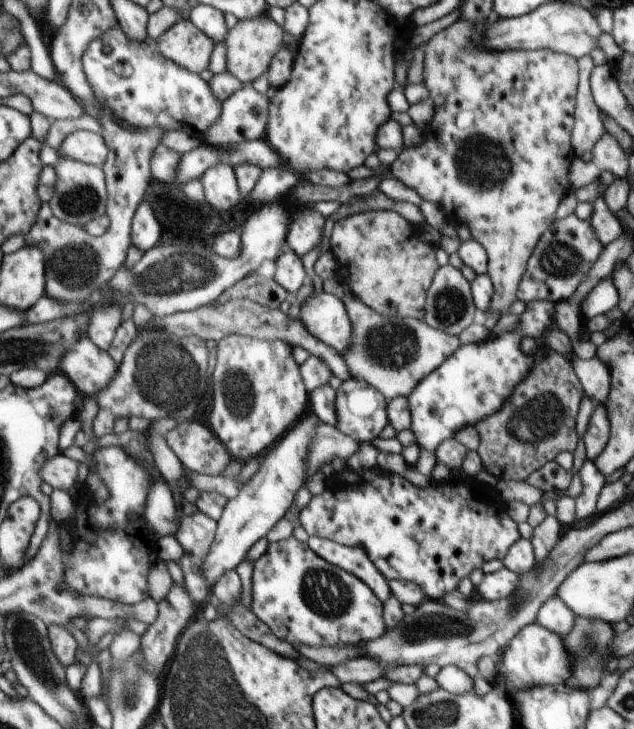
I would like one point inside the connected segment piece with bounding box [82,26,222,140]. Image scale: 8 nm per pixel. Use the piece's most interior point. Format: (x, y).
(139, 85)

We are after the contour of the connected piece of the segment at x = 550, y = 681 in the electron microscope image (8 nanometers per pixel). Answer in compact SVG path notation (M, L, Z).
M537 622L526 625L503 650L502 666L506 670L506 687L514 686L525 691L544 685L561 685L573 678L573 658L563 638L555 632L540 626Z

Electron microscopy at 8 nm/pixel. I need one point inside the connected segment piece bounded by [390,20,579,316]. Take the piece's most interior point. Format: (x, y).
(503, 120)

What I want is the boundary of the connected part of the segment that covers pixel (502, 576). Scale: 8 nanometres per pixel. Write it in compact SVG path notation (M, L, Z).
M503 567L493 573L486 573L482 582L475 588L475 598L495 601L510 596L519 585L520 576Z

